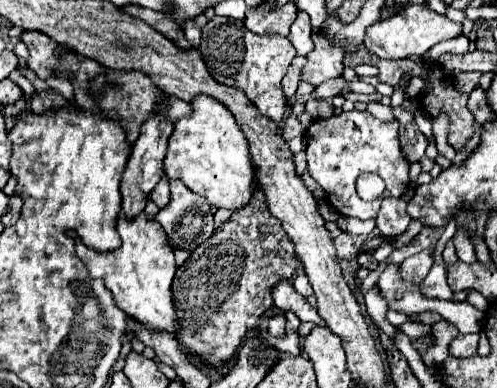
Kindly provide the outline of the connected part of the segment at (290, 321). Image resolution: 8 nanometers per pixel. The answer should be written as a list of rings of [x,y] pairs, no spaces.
[[[286,312],[286,336],[283,338],[276,338],[269,336],[267,331],[260,333],[260,340],[270,344],[273,348],[278,348],[280,352],[288,352],[290,356],[300,356],[300,334],[298,334],[298,326],[300,320],[294,312]]]

